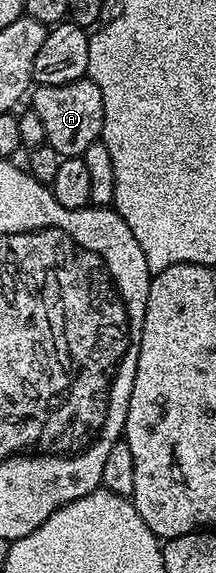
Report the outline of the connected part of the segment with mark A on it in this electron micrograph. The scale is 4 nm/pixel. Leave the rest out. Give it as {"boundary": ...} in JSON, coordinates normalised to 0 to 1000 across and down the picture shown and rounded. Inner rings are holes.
{"boundary":[[[394,136],[306,143],[287,150],[194,147],[144,162],[144,175],[144,194],[176,199],[176,208],[213,227],[213,250],[269,262],[282,276],[384,274],[398,260],[463,244],[463,229],[481,218],[481,187],[472,157],[454,157],[431,140]]]}

